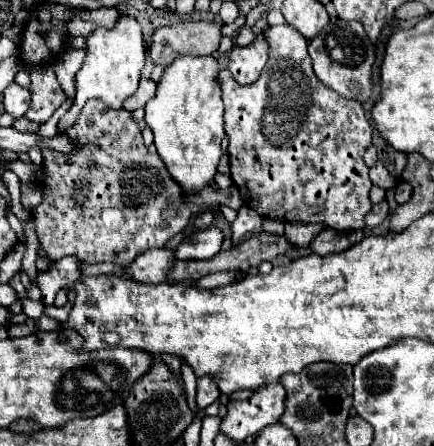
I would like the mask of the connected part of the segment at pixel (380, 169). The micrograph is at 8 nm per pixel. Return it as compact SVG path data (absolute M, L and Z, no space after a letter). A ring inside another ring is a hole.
M377 161L377 163L369 169L369 175L371 175L373 185L379 185L379 187L383 187L383 189L389 189L389 187L395 183L395 177L389 175L387 167L385 167L381 161Z

